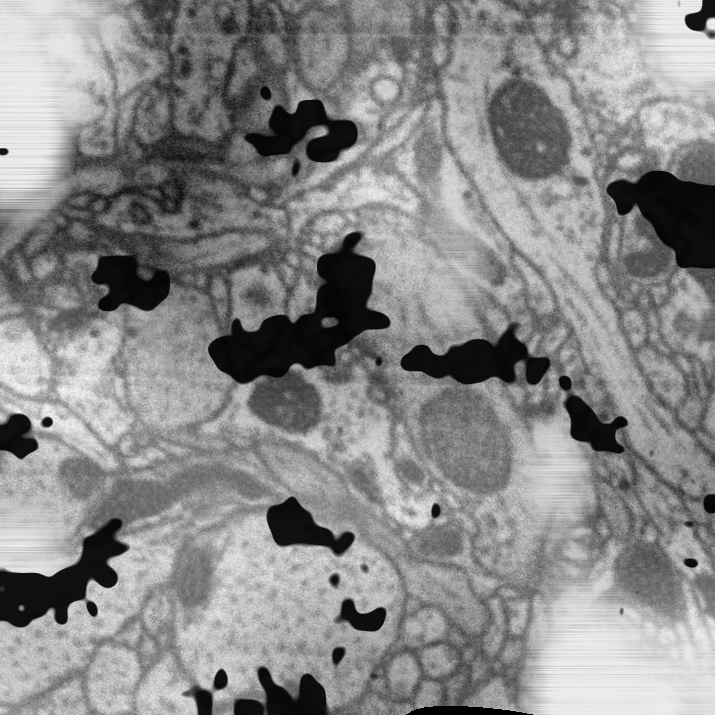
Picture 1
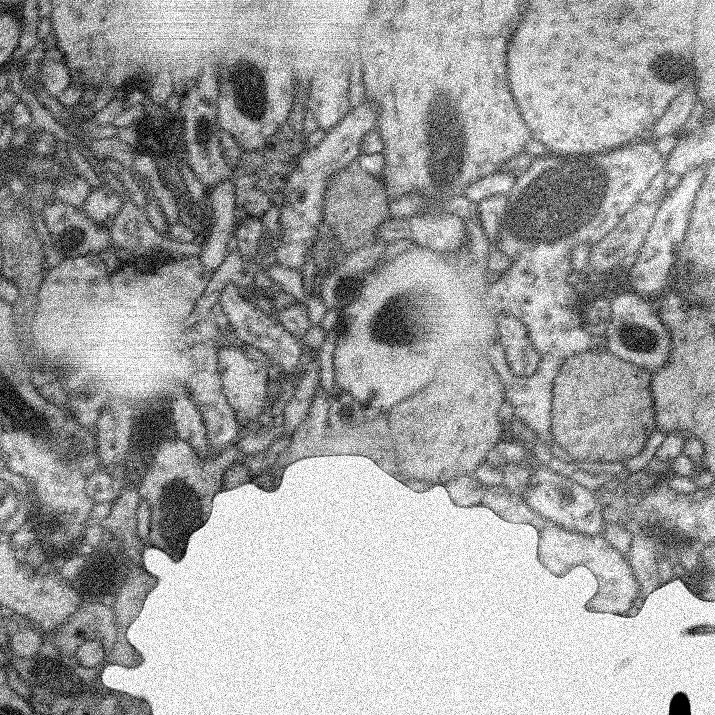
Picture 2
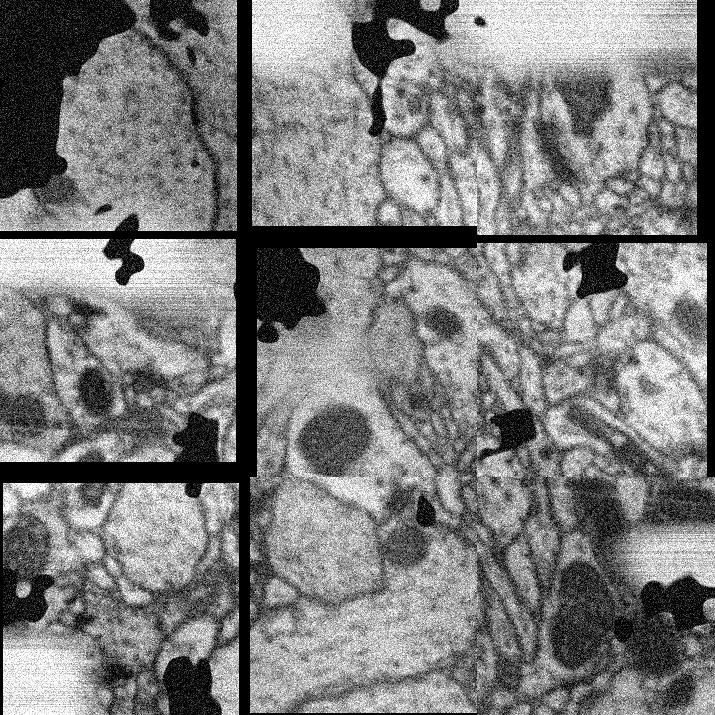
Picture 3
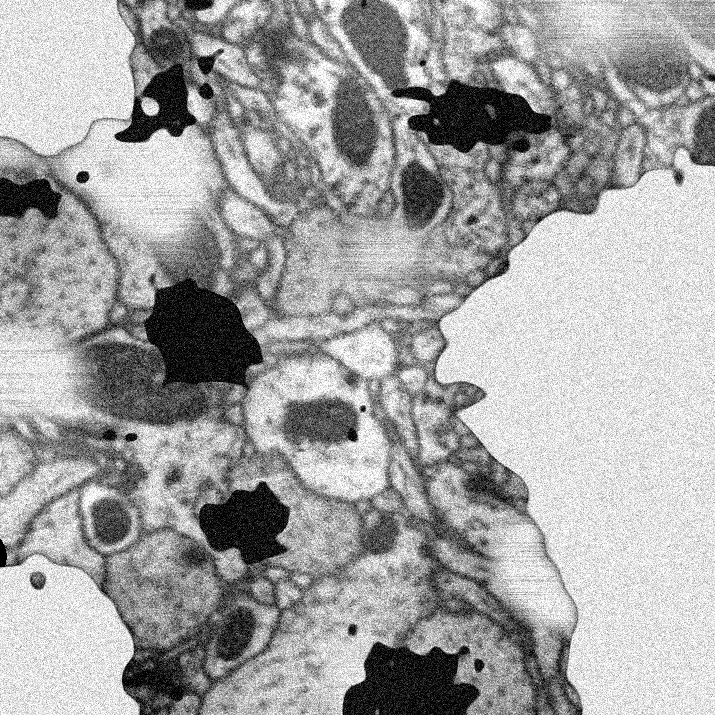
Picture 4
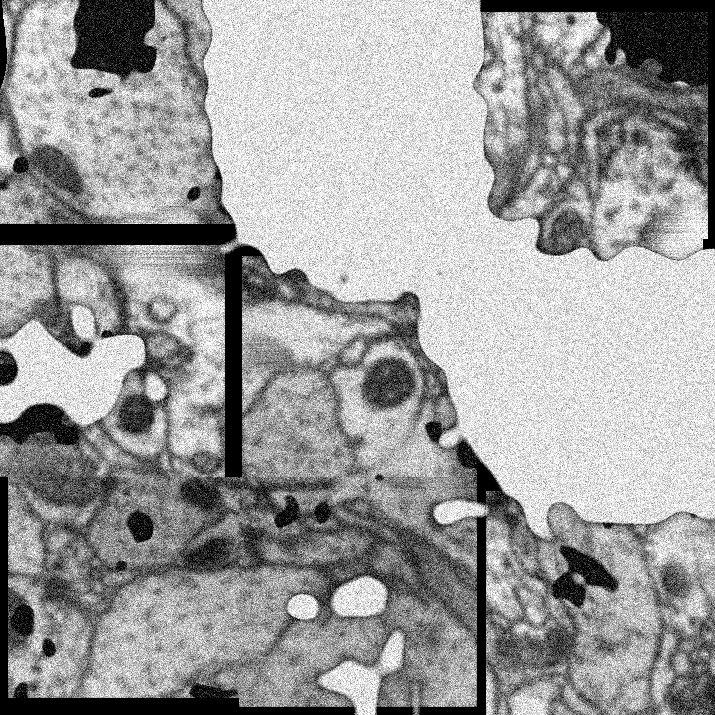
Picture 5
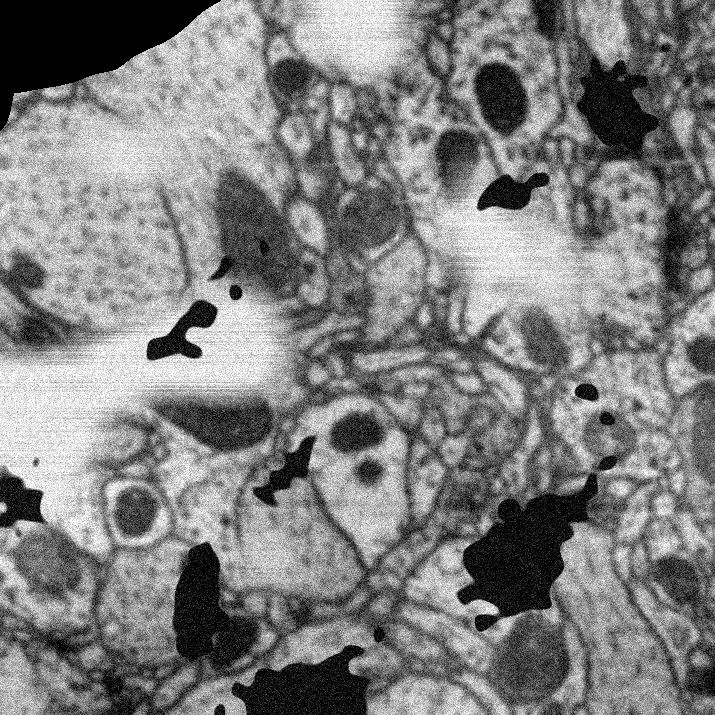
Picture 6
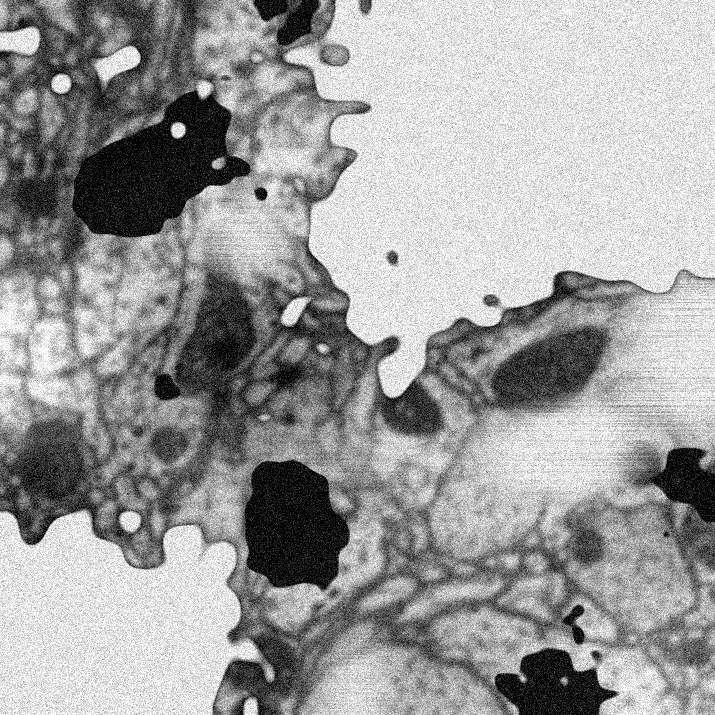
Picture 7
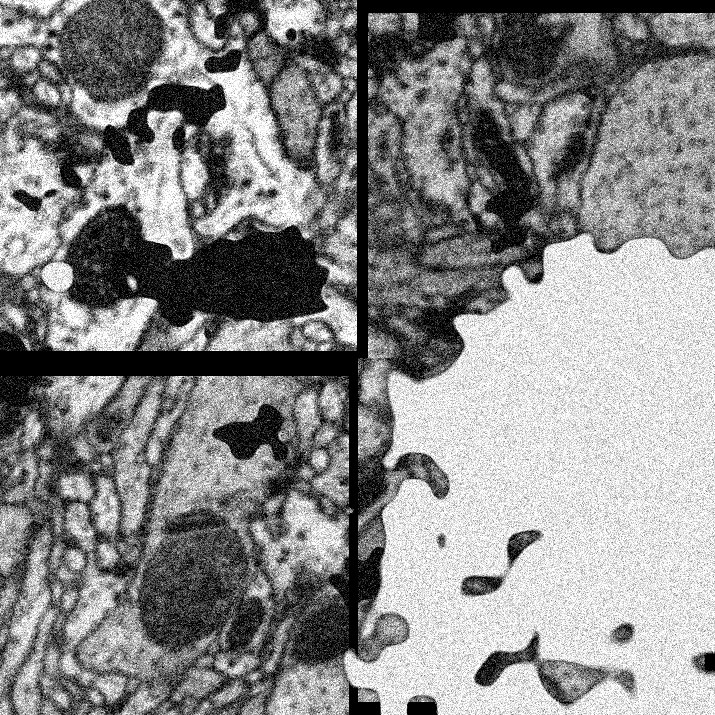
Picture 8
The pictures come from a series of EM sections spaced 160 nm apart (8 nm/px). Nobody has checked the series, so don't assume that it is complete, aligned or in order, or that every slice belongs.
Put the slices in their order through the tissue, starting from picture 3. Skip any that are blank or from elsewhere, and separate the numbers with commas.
3, 2, 4, 6, 7, 5, 1, 8

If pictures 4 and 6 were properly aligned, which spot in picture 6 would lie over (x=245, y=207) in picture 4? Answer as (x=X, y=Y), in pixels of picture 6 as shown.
(x=331, y=240)

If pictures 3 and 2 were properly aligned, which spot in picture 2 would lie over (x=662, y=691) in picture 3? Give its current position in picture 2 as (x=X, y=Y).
(x=108, y=609)

